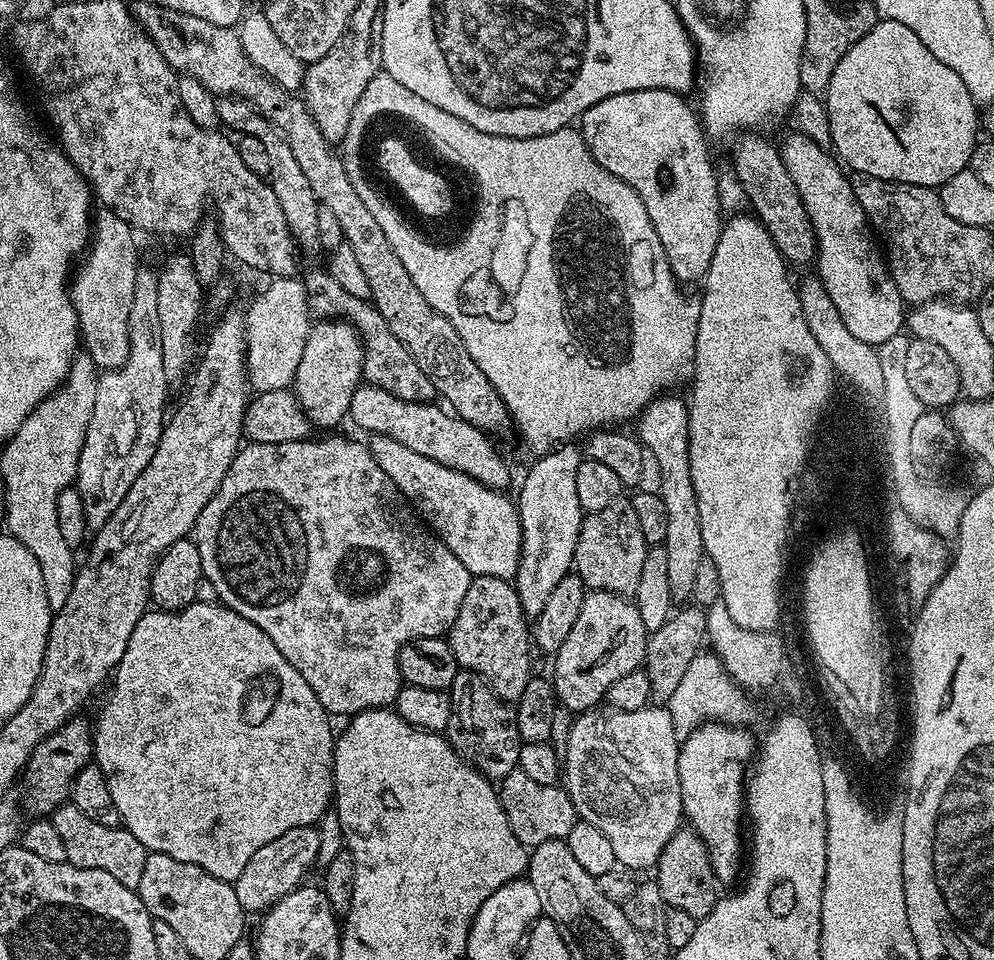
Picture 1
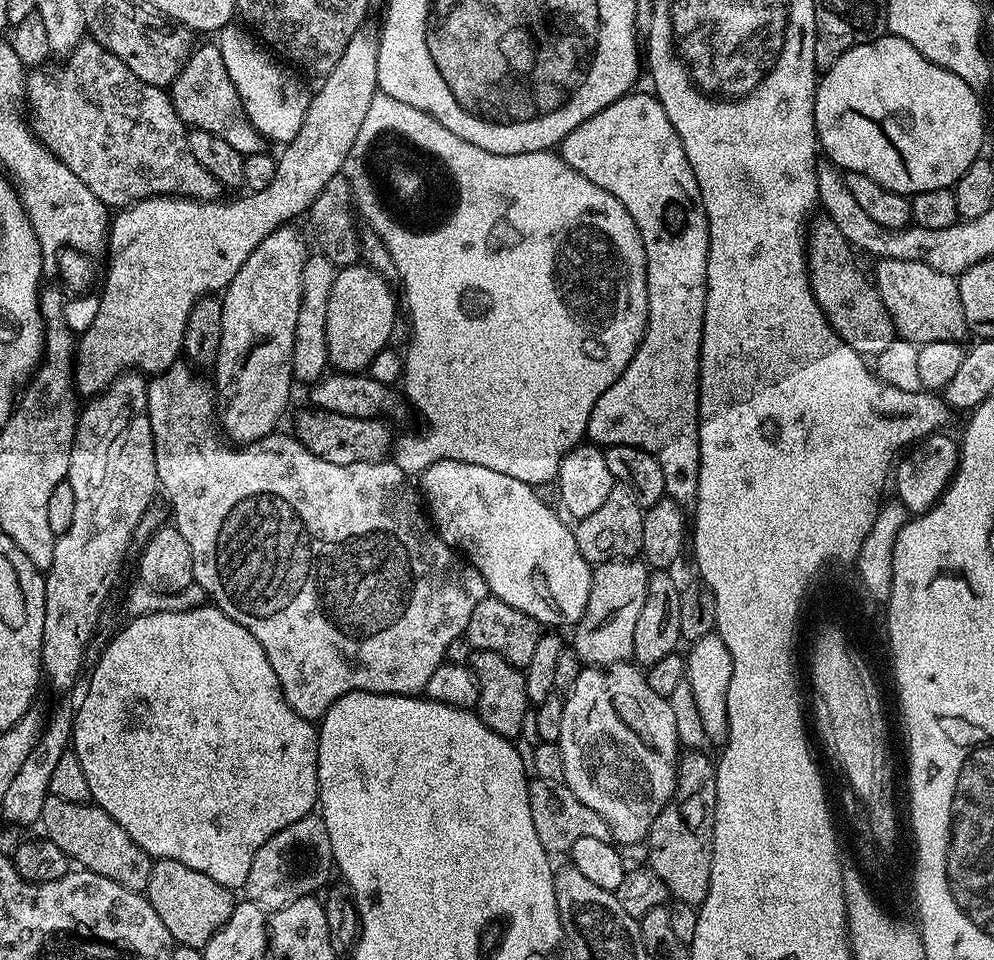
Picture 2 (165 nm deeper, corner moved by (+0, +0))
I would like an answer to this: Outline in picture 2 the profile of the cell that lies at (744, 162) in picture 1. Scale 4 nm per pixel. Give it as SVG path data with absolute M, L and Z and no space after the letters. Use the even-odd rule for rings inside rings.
M817 215L811 221L806 232L806 251L808 254L810 290L822 310L822 314L828 319L828 325L838 334L838 338L842 338L842 342L846 342L846 346L850 346L865 358L876 358L880 352L890 346L892 340L897 339L898 333L894 322L890 318L890 310L886 310L875 283L869 277L867 280L860 273L860 268L856 265L857 253L852 245L848 243L846 234L842 234L842 230L838 230L838 226L834 226L834 222L830 222L828 216Z

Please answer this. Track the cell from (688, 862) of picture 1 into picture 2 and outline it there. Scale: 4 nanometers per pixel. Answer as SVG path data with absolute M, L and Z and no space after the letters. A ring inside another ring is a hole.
M688 750L676 765L676 789L650 826L647 867L668 887L672 900L698 906L710 890L712 835L716 813L716 766L702 750ZM685 755L685 756L684 756Z

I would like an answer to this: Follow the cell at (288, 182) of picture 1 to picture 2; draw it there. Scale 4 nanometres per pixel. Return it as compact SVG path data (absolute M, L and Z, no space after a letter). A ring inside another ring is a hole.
M197 43L193 47L184 69L170 85L170 95L178 118L189 129L226 138L226 142L230 142L230 146L234 146L234 150L241 152L244 157L265 151L265 137L260 135L260 131L248 121L248 116L244 113L244 101L230 80L226 62L222 62L219 43Z

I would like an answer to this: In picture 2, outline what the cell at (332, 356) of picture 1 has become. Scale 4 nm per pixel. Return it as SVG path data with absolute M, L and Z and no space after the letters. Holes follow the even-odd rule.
M357 262L351 264L349 268L342 268L337 271L336 281L334 282L334 286L330 290L330 302L326 302L326 346L328 347L328 362L329 365L336 372L354 372L357 374L363 373L365 369L368 367L368 363L375 358L378 352L381 352L383 348L389 347L390 341L388 340L392 336L392 331L396 328L396 300L398 304L398 296L392 293L392 288L387 284L385 273L376 271L375 268L363 263Z

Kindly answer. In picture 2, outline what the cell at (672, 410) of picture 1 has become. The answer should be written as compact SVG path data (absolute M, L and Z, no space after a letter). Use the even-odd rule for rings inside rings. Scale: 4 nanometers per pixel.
M633 90L628 95L618 98L610 106L606 106L598 114L591 116L586 122L582 122L582 126L575 128L558 145L558 155L565 164L572 167L578 174L590 178L590 182L594 182L594 186L602 186L602 190L614 194L614 198L618 198L618 202L622 202L622 206L626 206L626 214L630 214L630 218L634 218L634 226L638 226L640 237L646 250L648 325L644 331L642 342L636 348L634 358L630 358L626 370L622 370L620 376L614 382L614 386L610 386L610 390L606 390L606 394L596 397L594 410L590 410L590 416L588 417L586 436L591 443L597 446L625 444L626 446L638 446L642 450L646 450L646 454L650 454L656 459L658 466L662 466L665 497L680 505L681 508L688 510L696 502L698 474L700 473L700 347L702 346L702 334L704 333L704 303L706 302L706 290L708 289L708 279L706 278L708 219L706 218L706 210L702 206L698 178L694 178L694 170L686 158L686 150L682 150L682 142L678 138L674 126L670 126L670 118L666 118L666 110L661 106L655 95L648 93L647 96L646 93L640 91Z

